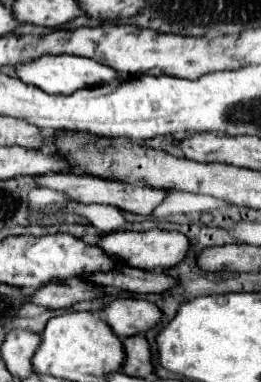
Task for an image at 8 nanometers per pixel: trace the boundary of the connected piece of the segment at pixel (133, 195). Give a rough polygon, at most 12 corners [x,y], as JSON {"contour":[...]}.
{"contour":[[83,173],[33,177],[77,203],[151,215],[165,191]]}

